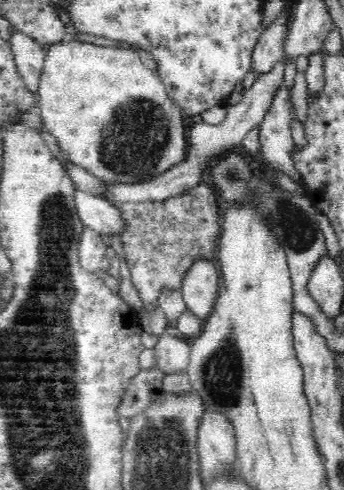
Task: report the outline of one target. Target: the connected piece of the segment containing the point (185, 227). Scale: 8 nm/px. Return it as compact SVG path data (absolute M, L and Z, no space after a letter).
M203 181L188 193L173 199L131 203L121 208L121 214L127 220L122 240L129 281L137 289L147 310L161 307L157 299L162 287L181 289L183 274L195 258L213 260L220 236L218 200L216 191Z

